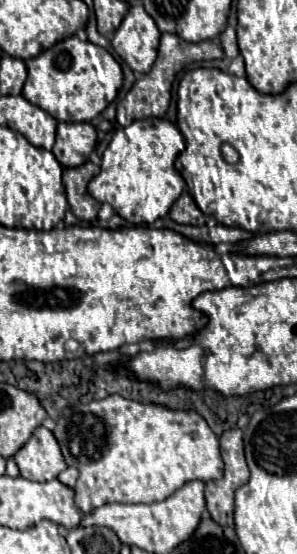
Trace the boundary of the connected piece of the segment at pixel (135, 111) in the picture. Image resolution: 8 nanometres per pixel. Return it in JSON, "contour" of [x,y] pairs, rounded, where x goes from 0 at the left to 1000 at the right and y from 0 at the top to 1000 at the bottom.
{"contour":[[[545,61],[539,69],[539,87],[532,87],[532,105],[512,119],[512,126],[498,134],[485,134],[471,144],[451,148],[451,155],[428,166],[428,171],[397,184],[391,199],[394,222],[414,229],[431,227],[451,217],[492,213],[492,209],[525,209],[545,213],[559,206],[559,195],[572,188],[572,162],[579,162],[579,148],[586,137],[640,112],[667,112],[667,108],[727,108],[727,105],[754,105],[747,87],[714,76],[714,72],[687,72],[667,79],[640,79],[620,76],[606,65],[593,61]]]}

